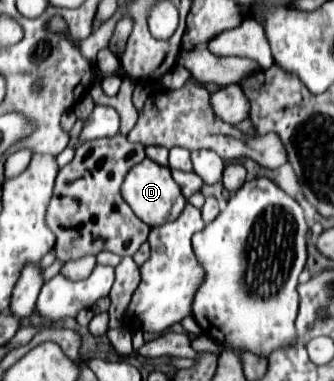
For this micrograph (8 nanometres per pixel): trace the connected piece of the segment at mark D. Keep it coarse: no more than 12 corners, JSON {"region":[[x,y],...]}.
{"region":[[143,159],[121,193],[149,227],[175,221],[187,203],[169,167]]}

